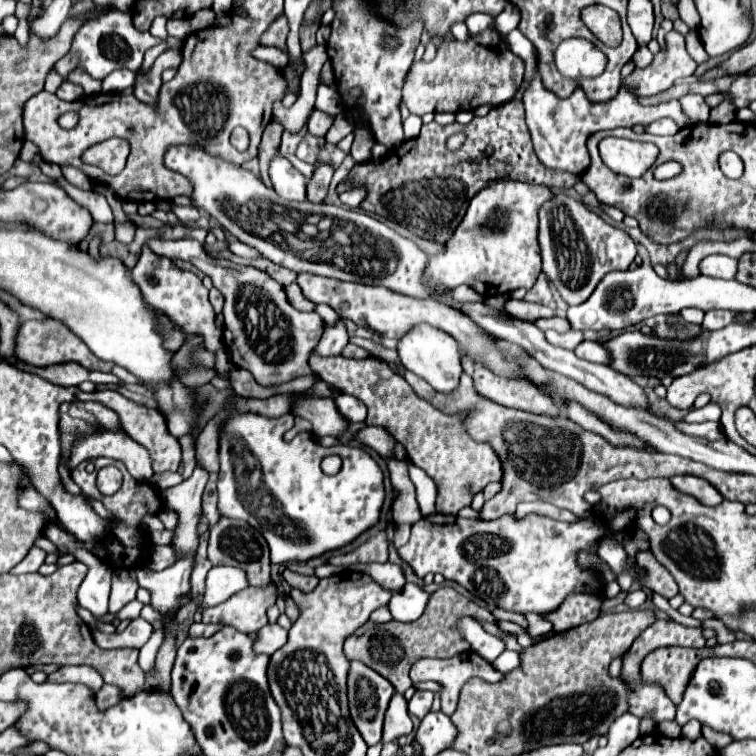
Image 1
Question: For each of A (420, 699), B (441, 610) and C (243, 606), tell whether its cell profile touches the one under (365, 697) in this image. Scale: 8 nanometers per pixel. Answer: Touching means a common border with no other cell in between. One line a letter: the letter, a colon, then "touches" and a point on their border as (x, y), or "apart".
A: apart
B: touches (376, 672)
C: apart

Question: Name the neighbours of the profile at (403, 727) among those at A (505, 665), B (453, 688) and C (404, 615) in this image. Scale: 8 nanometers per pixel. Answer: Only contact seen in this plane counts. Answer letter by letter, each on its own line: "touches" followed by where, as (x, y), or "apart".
A: apart
B: apart
C: apart

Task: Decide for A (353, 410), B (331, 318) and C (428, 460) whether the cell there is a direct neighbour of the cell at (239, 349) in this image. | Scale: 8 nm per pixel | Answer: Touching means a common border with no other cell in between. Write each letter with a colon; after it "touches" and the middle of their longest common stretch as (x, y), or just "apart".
A: apart
B: touches (320, 316)
C: touches (309, 364)

